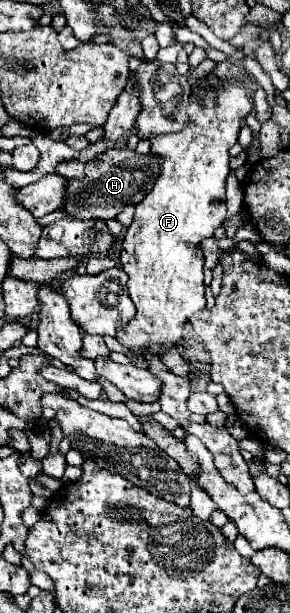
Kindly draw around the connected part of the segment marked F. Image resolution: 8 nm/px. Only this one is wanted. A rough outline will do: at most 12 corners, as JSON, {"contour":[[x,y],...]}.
{"contour":[[228,64],[124,234],[134,364],[206,306],[196,246],[226,218],[228,148],[252,104]]}

